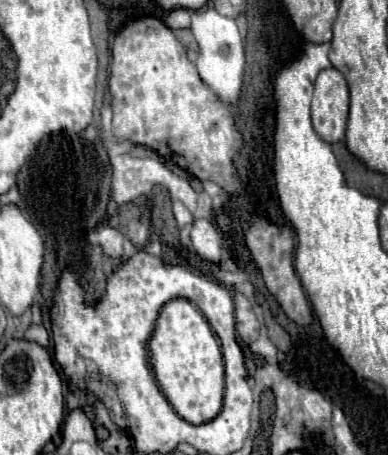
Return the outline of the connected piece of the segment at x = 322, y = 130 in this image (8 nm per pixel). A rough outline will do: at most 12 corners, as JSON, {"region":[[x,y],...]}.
{"region":[[334,67],[314,83],[312,127],[326,143],[344,139],[350,93]]}

